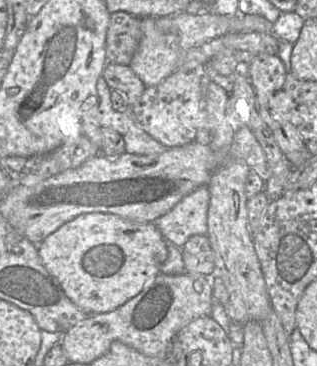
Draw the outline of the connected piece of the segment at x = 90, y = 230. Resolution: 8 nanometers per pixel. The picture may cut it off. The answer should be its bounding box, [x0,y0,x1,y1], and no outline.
[38,212,169,314]

